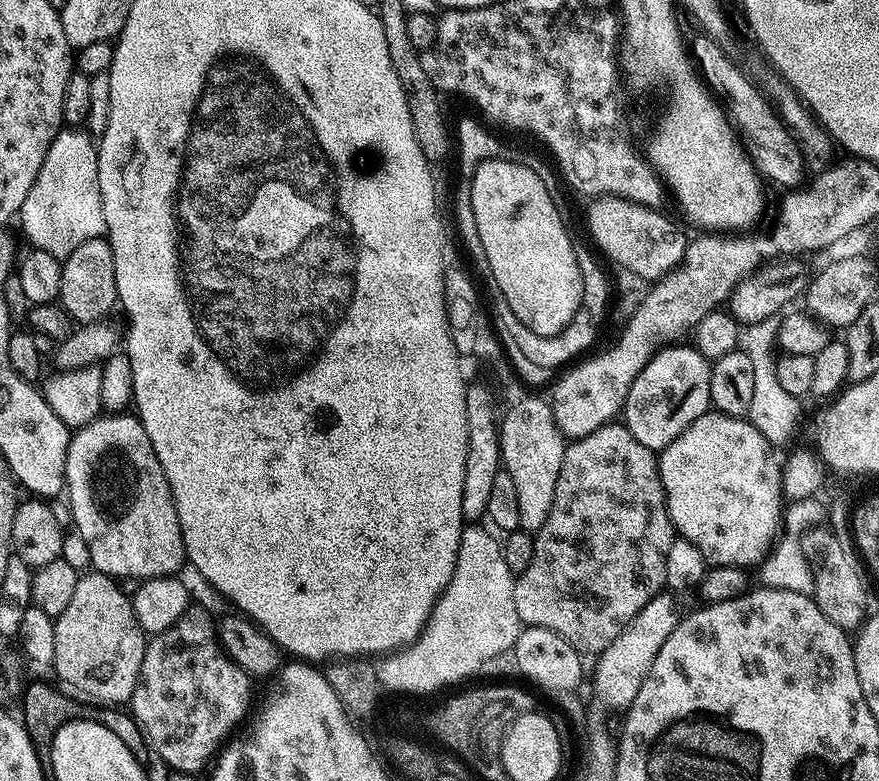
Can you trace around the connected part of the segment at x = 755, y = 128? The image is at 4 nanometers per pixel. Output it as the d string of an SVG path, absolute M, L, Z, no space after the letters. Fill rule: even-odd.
M700 34L697 37L696 41L691 41L691 55L705 83L713 93L725 92L728 95L726 111L736 131L740 133L740 139L743 140L744 147L748 150L748 157L756 165L756 171L765 181L773 180L774 183L781 184L784 190L799 189L805 183L804 160L806 161L806 156L800 144L792 136L791 130L784 126L779 114L776 113L776 109L773 108L763 91L757 85L755 88L736 69L735 62L728 57L725 49L714 43L708 36Z

